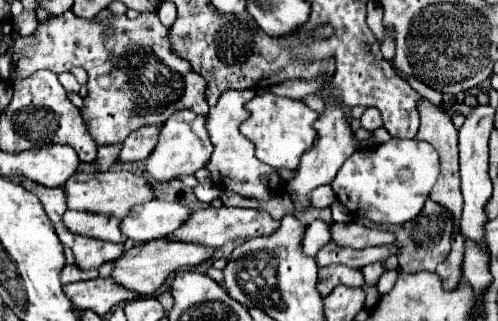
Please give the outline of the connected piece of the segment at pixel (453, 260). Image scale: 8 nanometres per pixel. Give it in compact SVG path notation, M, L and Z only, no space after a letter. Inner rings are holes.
M456 233L456 235L452 235L450 255L436 269L436 273L442 277L446 289L454 289L460 283L460 279L462 279L462 259L464 259L464 239L458 237L458 233Z

